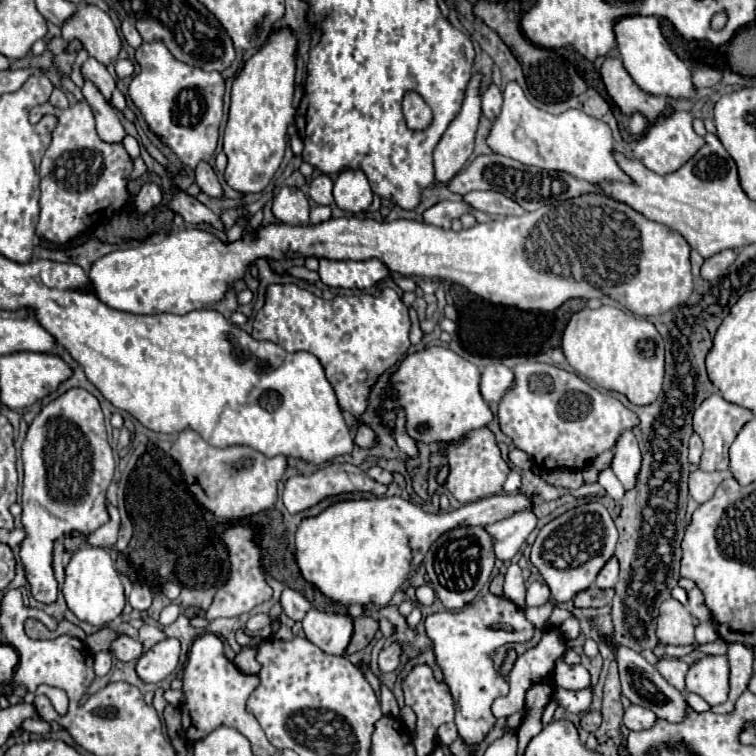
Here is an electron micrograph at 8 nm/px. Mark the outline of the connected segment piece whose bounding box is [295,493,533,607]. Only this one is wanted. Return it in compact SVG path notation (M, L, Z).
M527 493L485 497L443 515L425 513L401 497L337 501L317 517L305 517L299 523L295 557L305 581L317 585L325 597L345 605L375 603L377 607L385 607L393 593L415 575L411 563L413 547L419 547L421 555L425 555L439 535L457 525L491 525L503 517L511 517L511 513L531 509L533 495Z

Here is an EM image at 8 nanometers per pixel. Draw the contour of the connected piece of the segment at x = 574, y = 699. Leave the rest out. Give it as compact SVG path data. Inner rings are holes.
M555 687L555 701L559 701L569 713L585 713L591 705L591 687L583 689L583 691L567 691L567 689L559 689Z

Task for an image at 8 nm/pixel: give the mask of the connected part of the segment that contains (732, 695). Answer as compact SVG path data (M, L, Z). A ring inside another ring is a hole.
M729 643L727 659L729 659L729 667L731 667L729 697L725 703L711 707L713 713L733 713L733 705L735 705L737 697L747 689L747 683L753 675L753 649L751 647L741 645L741 643Z

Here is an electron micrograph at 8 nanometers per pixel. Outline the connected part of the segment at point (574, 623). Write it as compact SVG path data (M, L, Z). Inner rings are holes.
M576 618L566 620L561 626L561 633L566 642L577 638L580 632L580 624Z

